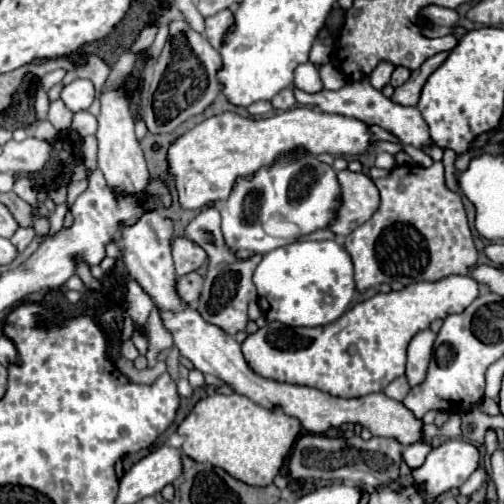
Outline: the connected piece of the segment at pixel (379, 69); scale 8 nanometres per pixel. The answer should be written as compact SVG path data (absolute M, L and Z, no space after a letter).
M381 61L381 63L373 69L373 73L369 75L371 85L373 85L375 89L383 89L383 87L389 83L389 77L391 77L393 69L395 69L393 63L389 63L389 61Z

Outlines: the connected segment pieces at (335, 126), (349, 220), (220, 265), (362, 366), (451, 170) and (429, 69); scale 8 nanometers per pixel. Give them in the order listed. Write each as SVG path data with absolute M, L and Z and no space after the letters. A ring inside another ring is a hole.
M309 107L289 109L263 119L249 119L225 111L179 135L167 149L167 163L179 193L179 205L183 209L201 209L213 199L227 199L237 177L251 177L261 165L271 165L279 153L305 147L313 155L359 155L367 151L371 141L373 135L363 121Z
M349 169L337 173L341 181L341 193L343 193L343 205L339 209L337 221L329 227L335 235L345 237L379 209L381 197L375 181L367 173L353 173Z
M215 207L201 211L183 231L183 237L205 249L209 257L209 269L205 275L205 289L197 301L197 311L207 319L225 329L225 333L235 335L239 331L245 331L247 327L247 305L251 299L255 299L257 291L251 281L251 275L255 267L261 261L261 255L253 255L249 259L237 259L235 253L225 245L223 233L221 233L221 215Z
M445 277L445 281L435 283L413 283L401 291L391 293L377 293L367 301L361 301L353 305L349 311L345 311L335 323L329 323L327 327L283 327L281 323L273 321L265 327L257 329L257 333L247 335L247 339L241 343L243 357L251 371L265 379L273 379L279 383L293 383L293 385L307 385L315 387L319 391L331 393L335 397L363 397L369 393L383 391L393 379L401 377L405 373L405 353L411 337L423 329L429 327L435 319L445 319L449 313L461 313L461 309L469 307L473 299L479 295L479 285L469 277ZM357 345L359 353L349 355L347 347Z
M445 149L442 159L445 168L446 186L454 192L458 192L459 184L455 183L455 153L451 149Z
M437 53L437 55L429 57L417 71L411 73L411 77L409 77L407 83L403 83L401 87L395 89L391 101L393 101L393 103L399 103L399 105L417 105L419 95L421 95L421 89L423 89L427 77L429 77L445 59L447 59L447 53Z

